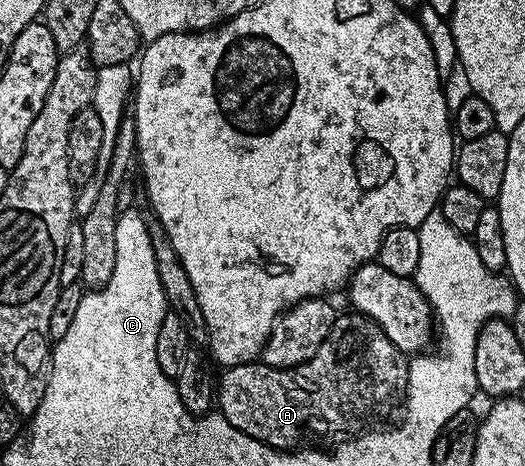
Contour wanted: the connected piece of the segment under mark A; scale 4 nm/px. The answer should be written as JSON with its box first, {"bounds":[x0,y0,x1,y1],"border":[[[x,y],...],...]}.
{"bounds":[215,311,409,449],"border":[[[349,311],[349,314],[338,316],[335,324],[331,327],[331,335],[327,335],[327,339],[323,339],[323,347],[319,347],[319,351],[315,351],[315,355],[311,355],[311,359],[307,359],[307,363],[296,365],[293,369],[283,369],[273,363],[262,363],[260,360],[251,359],[242,365],[231,365],[224,370],[225,373],[215,385],[215,405],[216,408],[225,416],[227,423],[231,423],[231,427],[235,427],[239,431],[243,431],[247,435],[251,435],[255,439],[259,439],[263,443],[267,443],[273,449],[296,449],[304,446],[306,443],[317,443],[320,437],[333,437],[340,429],[349,429],[352,425],[357,425],[376,405],[381,405],[384,401],[389,401],[397,392],[404,390],[409,383],[409,361],[406,354],[401,352],[399,347],[395,347],[395,343],[391,343],[391,339],[387,339],[387,335],[379,326],[369,317],[363,317],[356,311]]]}

